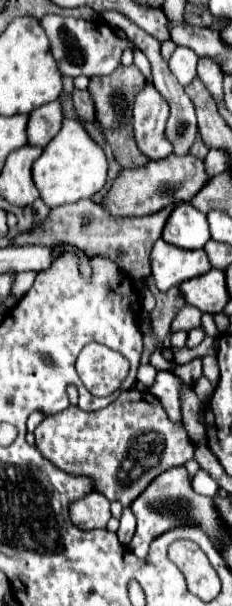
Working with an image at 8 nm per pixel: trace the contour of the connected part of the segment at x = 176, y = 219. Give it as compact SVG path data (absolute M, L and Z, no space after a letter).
M178 204L162 232L162 238L184 250L198 250L210 240L206 214L196 210L192 204Z

